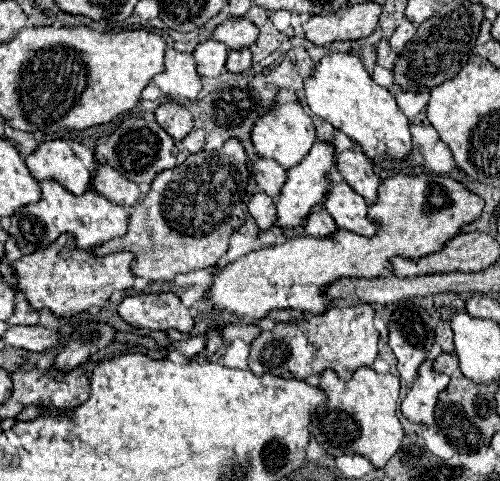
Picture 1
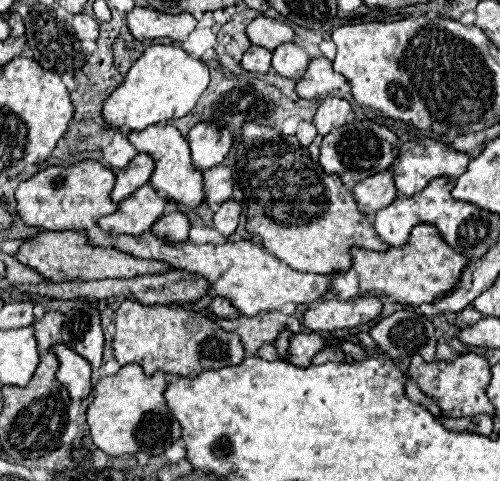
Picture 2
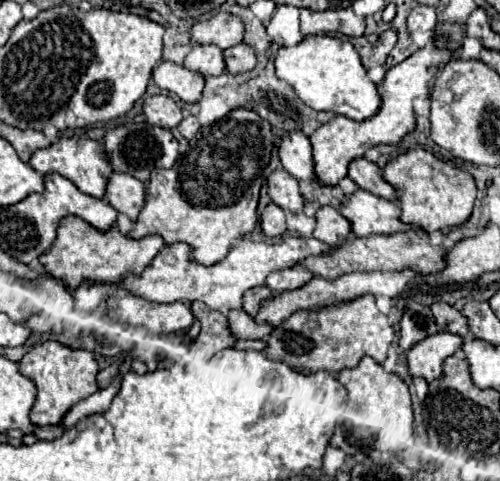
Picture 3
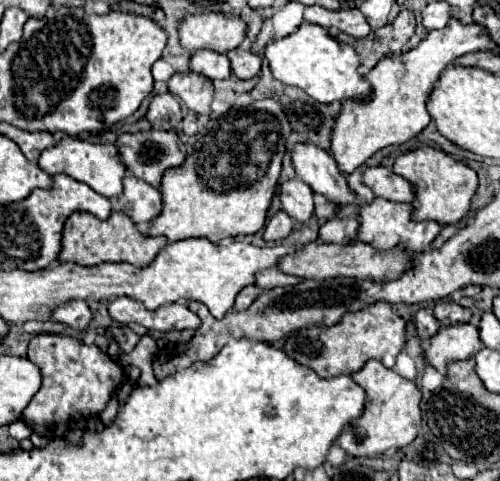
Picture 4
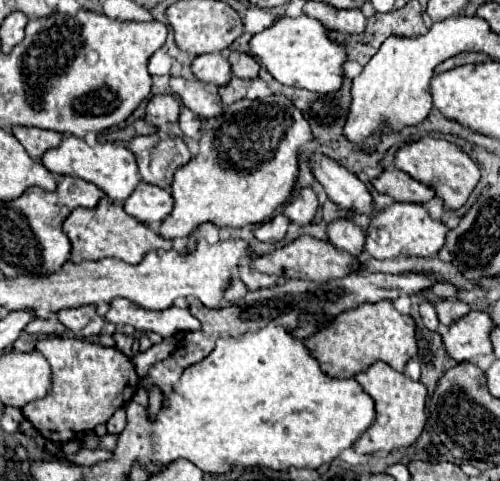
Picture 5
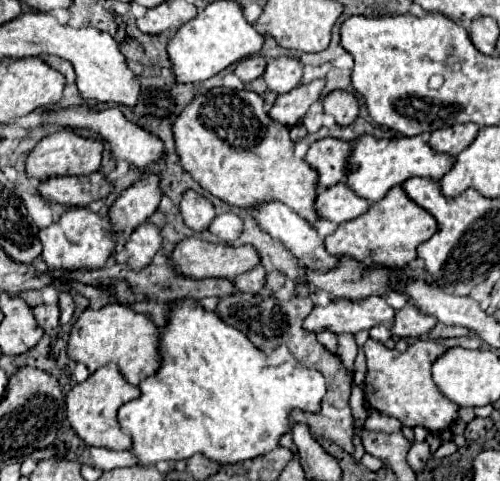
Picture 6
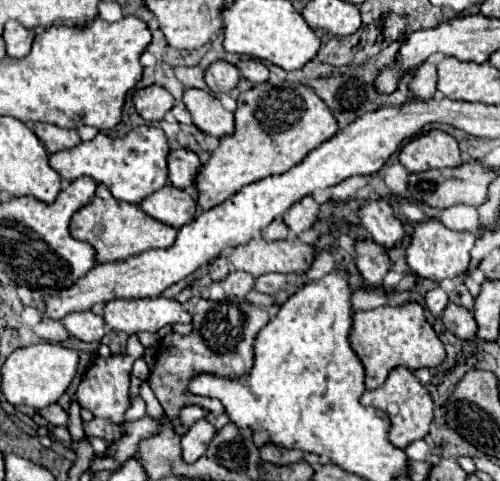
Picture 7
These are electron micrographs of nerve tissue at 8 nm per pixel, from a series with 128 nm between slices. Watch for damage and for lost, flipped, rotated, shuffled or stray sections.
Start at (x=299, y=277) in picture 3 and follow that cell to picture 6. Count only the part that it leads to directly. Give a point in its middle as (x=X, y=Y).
(x=254, y=280)

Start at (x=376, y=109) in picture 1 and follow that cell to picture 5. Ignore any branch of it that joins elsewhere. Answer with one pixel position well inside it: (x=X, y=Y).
(x=298, y=52)

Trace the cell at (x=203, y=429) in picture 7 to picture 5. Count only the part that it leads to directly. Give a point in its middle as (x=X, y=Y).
(x=182, y=478)

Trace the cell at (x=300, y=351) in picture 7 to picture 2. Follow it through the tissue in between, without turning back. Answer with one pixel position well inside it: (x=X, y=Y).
(x=330, y=443)

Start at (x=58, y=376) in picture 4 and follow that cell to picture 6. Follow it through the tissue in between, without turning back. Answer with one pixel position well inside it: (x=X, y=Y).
(x=398, y=384)

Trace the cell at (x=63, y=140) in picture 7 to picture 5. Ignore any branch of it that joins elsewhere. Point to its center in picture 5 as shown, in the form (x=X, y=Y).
(x=36, y=141)

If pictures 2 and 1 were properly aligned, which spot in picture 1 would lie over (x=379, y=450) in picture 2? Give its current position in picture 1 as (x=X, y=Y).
(x=120, y=450)

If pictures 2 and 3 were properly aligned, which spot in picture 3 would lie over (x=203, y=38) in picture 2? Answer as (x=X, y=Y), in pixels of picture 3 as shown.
(x=292, y=36)

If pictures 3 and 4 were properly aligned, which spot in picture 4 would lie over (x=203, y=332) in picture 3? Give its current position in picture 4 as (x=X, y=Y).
(x=208, y=334)

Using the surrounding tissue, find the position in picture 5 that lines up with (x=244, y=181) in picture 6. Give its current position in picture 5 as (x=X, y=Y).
(x=255, y=181)

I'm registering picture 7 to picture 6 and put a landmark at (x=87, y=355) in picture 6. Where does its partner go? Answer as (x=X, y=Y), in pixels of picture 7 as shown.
(x=412, y=355)

